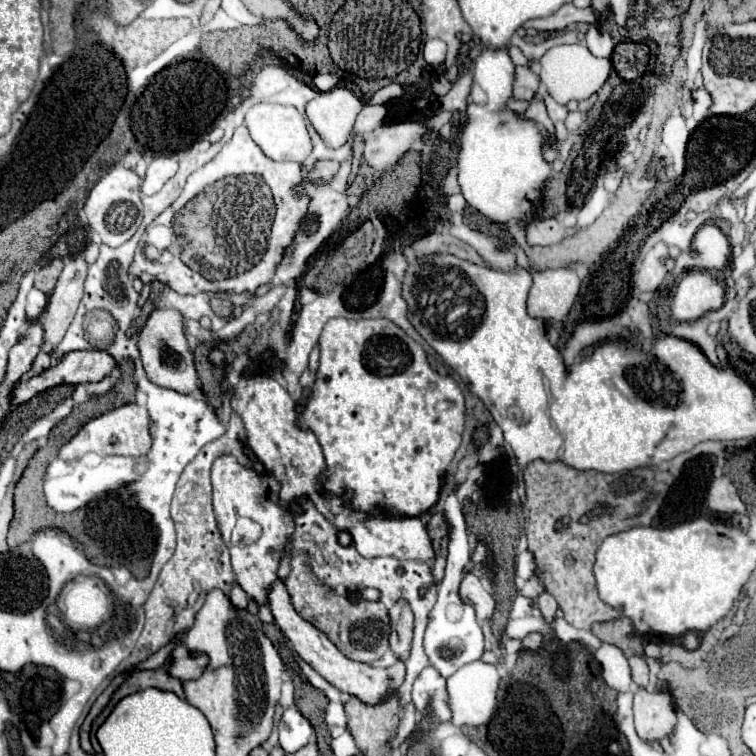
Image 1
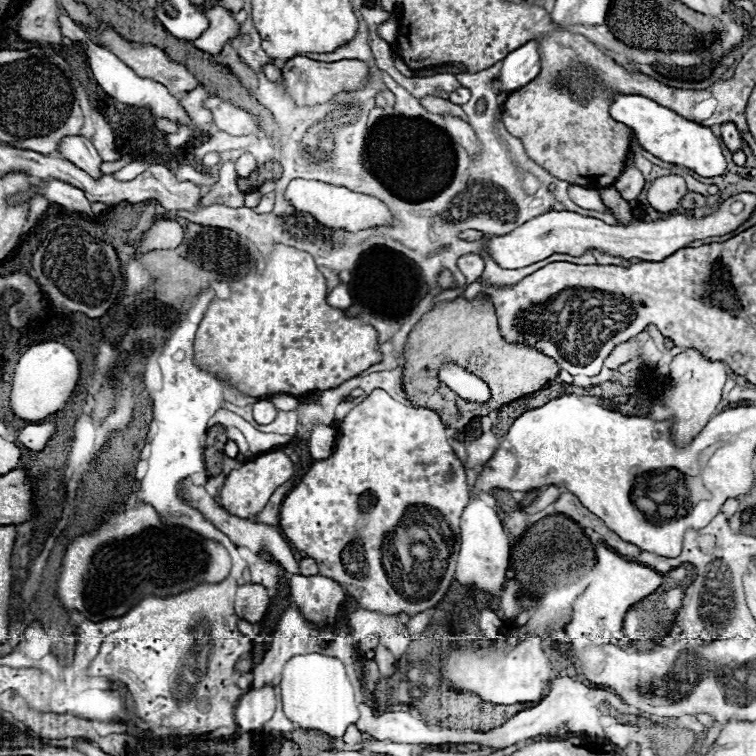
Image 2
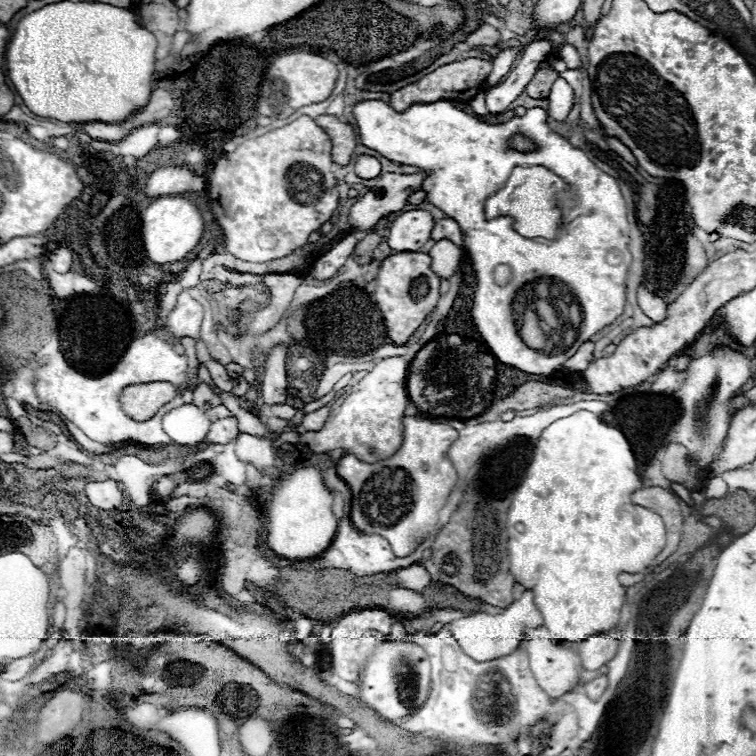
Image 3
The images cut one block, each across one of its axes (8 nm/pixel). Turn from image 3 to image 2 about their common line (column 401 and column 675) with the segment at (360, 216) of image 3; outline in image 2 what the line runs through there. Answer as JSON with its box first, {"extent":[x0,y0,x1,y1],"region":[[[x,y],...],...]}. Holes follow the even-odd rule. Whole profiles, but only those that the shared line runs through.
{"extent":[648,174,688,212],"region":[[[678,174],[656,178],[648,190],[648,200],[658,212],[672,212],[680,208],[680,200],[688,194],[686,182]]]}

